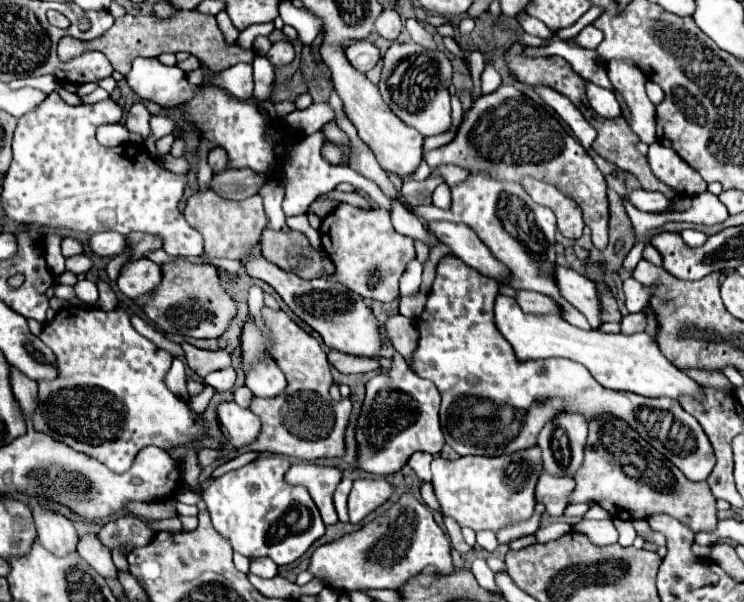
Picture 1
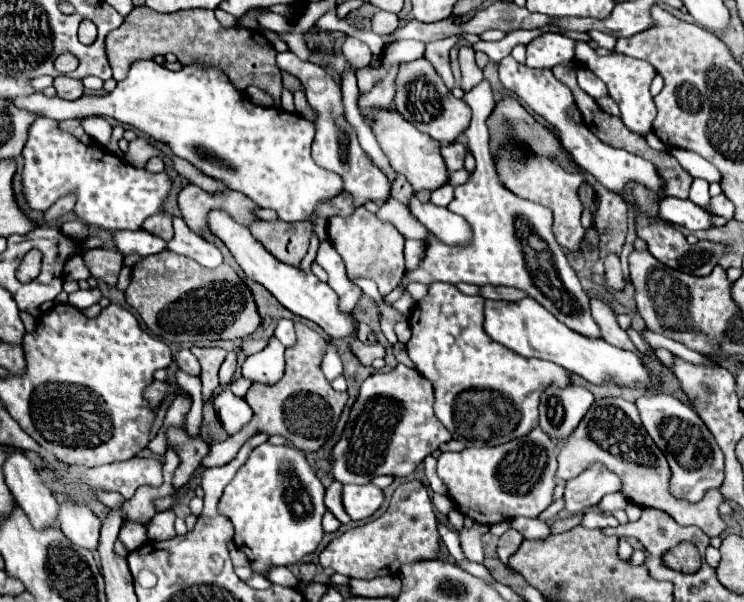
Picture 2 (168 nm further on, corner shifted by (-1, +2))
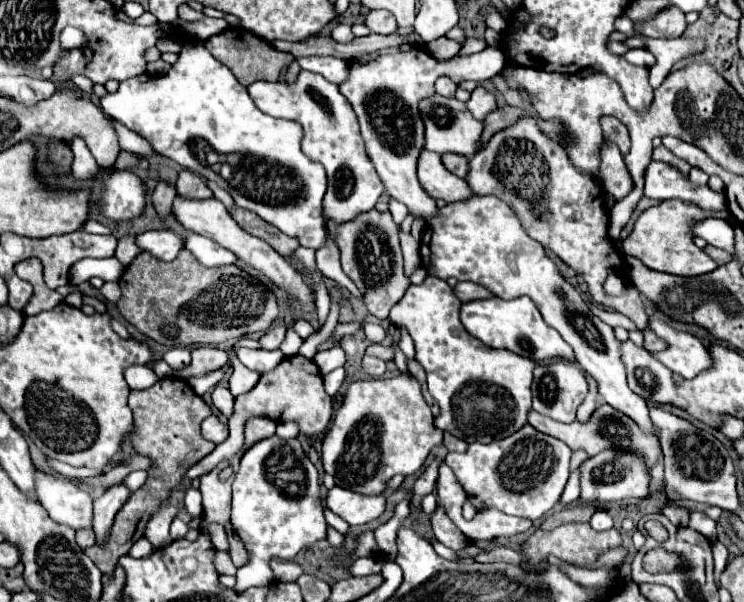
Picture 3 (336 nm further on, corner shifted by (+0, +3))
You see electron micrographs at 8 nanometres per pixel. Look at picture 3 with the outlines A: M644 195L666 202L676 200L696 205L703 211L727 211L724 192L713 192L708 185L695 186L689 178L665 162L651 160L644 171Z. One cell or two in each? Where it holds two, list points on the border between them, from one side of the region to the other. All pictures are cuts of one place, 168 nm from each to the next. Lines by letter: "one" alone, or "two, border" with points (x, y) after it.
A: one

